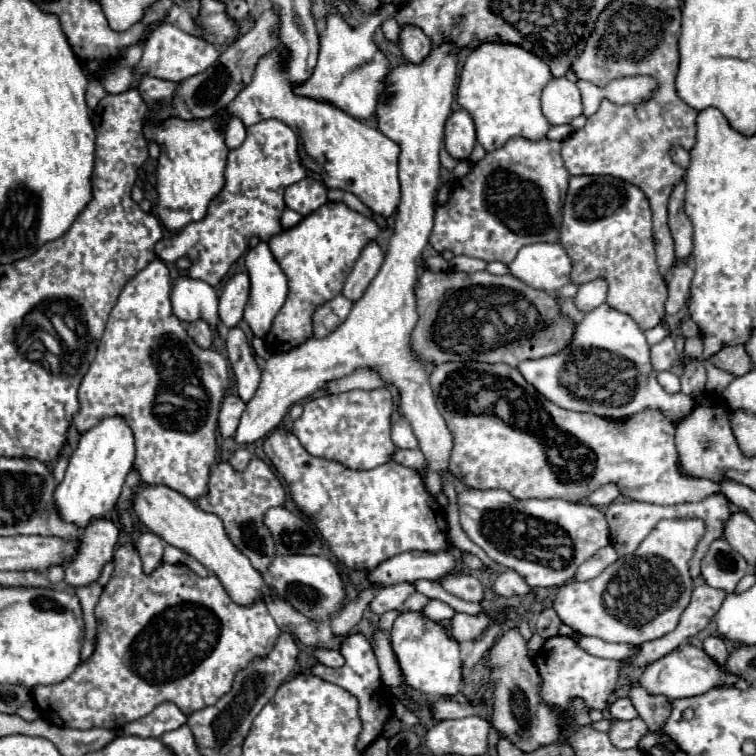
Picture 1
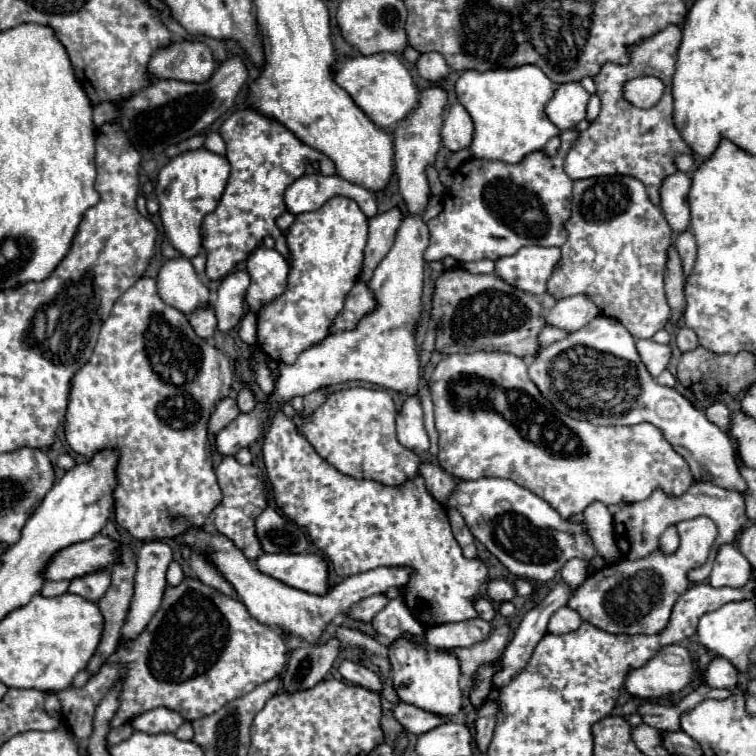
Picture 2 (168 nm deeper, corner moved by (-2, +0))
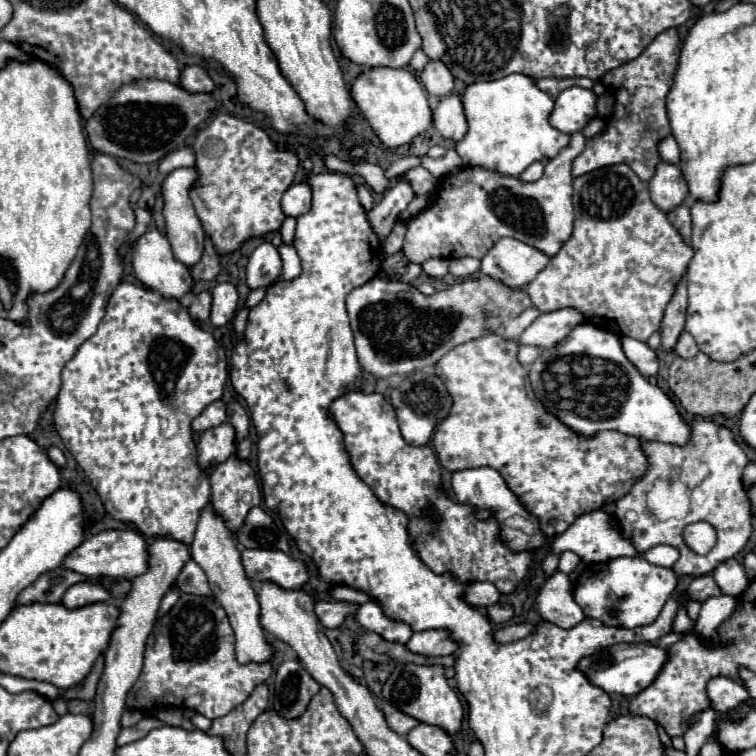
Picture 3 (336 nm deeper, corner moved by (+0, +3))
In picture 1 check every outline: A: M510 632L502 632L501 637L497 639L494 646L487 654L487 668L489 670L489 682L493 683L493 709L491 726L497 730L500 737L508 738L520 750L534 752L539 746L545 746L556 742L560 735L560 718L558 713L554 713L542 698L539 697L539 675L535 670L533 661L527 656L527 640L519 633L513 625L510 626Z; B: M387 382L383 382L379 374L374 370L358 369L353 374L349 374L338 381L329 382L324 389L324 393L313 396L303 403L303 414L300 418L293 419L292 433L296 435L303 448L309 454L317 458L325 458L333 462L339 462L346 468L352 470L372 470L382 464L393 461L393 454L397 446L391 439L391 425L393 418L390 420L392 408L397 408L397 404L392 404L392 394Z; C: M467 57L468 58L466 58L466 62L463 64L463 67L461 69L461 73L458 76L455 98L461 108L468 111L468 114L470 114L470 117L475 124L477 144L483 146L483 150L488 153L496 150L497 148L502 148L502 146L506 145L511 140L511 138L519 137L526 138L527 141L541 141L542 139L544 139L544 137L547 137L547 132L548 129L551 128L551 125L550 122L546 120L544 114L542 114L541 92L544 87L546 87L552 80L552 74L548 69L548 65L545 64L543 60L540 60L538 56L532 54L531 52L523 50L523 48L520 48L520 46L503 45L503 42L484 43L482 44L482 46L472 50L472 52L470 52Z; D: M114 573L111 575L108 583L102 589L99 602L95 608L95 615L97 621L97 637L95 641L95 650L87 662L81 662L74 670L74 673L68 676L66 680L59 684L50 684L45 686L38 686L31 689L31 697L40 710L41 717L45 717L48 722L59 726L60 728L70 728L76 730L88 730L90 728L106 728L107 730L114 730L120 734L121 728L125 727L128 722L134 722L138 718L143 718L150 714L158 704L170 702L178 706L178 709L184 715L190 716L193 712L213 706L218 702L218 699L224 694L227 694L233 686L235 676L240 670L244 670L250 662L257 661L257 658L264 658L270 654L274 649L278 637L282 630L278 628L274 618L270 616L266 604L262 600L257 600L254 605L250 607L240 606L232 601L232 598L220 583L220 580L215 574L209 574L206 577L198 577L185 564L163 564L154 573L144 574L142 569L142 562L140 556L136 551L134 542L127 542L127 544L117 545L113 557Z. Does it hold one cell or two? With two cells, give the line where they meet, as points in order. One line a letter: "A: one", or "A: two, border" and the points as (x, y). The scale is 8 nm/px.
A: one
B: two, border (387, 386), (366, 390), (356, 388), (339, 393), (324, 393)
C: one
D: one

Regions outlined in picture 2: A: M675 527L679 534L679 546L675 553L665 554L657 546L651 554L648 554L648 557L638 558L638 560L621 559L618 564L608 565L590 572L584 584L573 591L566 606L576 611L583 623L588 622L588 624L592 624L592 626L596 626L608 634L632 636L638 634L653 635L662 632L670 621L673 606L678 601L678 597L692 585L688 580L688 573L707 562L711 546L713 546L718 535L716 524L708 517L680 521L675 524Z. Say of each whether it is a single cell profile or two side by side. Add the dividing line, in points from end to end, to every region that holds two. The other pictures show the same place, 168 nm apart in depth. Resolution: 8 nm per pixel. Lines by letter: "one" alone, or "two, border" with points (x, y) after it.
A: one

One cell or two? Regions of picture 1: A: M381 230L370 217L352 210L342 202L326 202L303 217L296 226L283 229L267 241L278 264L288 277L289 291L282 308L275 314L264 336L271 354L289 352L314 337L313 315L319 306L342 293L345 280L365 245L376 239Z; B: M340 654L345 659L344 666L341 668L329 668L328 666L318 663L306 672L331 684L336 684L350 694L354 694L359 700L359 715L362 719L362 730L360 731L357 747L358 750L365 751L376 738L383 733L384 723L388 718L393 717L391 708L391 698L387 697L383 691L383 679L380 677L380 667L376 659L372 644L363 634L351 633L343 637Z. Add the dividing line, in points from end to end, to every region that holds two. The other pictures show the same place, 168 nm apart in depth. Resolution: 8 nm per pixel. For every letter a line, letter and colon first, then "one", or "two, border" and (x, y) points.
A: one
B: one

